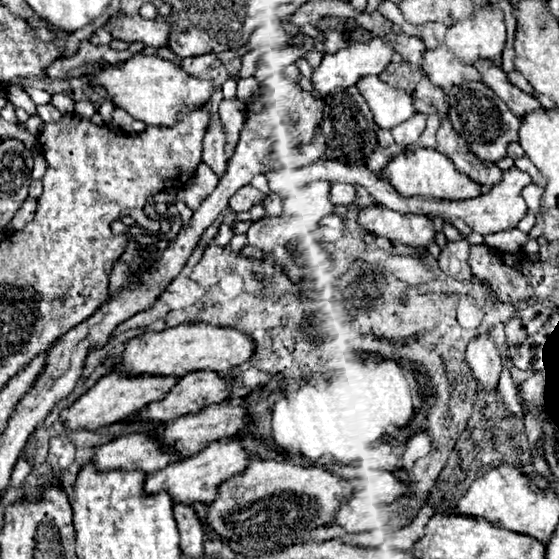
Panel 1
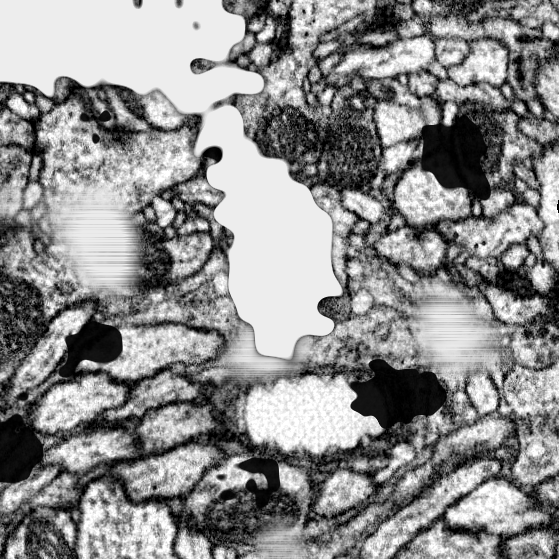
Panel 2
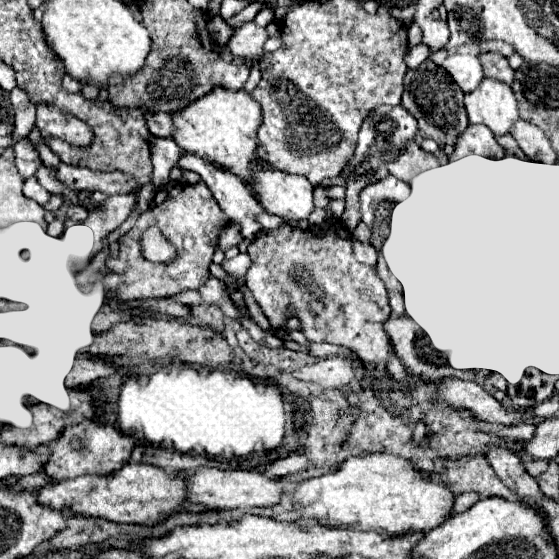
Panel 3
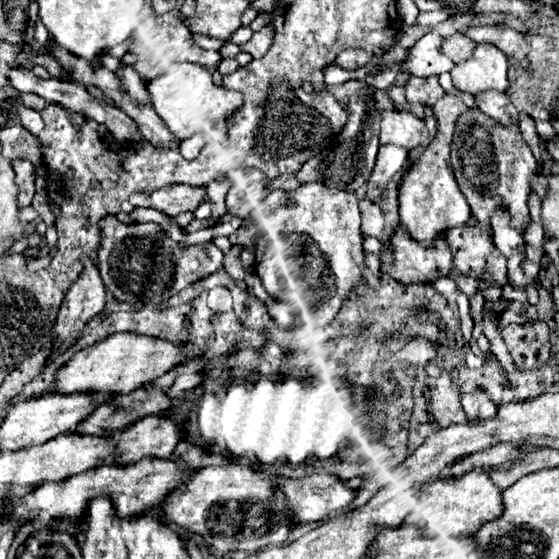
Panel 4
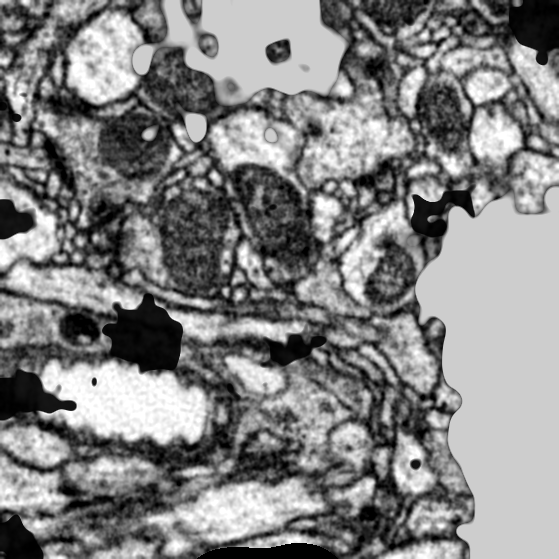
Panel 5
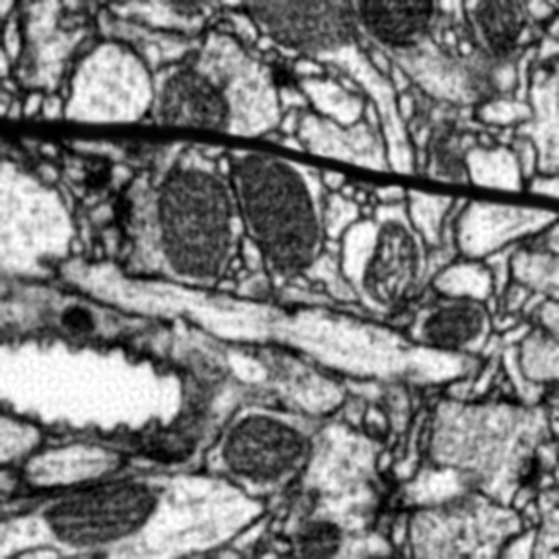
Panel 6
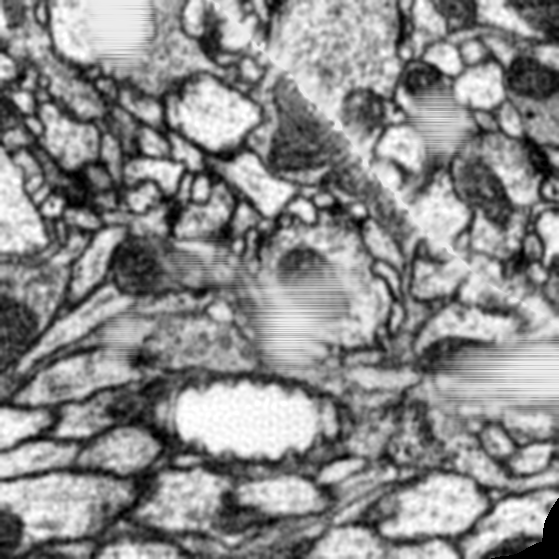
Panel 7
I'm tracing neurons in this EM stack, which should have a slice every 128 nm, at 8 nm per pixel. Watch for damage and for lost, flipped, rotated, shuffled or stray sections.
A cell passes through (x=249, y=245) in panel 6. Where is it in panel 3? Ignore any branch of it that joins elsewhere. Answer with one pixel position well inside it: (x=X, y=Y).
(x=233, y=194)

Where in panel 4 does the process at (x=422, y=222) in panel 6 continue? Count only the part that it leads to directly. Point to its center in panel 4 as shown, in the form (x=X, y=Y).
(x=404, y=128)

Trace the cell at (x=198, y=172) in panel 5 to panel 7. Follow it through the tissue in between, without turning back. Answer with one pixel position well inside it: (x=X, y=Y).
(x=152, y=143)

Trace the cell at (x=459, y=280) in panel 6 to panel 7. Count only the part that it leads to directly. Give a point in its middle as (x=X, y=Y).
(x=431, y=282)

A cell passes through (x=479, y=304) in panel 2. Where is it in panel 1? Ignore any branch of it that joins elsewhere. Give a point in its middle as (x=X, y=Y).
(x=454, y=261)

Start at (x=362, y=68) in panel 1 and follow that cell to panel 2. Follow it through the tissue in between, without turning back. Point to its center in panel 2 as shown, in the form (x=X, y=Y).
(x=403, y=55)

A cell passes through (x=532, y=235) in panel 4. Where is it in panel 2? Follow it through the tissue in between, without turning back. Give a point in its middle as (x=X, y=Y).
(x=485, y=237)

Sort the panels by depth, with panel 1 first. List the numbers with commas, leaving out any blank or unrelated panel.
1, 2, 4, 7, 3, 5, 6

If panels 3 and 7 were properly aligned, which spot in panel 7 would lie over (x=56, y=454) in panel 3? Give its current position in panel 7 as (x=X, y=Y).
(x=62, y=459)

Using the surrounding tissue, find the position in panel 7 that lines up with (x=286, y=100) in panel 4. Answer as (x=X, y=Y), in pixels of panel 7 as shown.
(x=298, y=109)

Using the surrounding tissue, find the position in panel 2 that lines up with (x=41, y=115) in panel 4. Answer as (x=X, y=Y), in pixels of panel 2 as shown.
(x=37, y=109)

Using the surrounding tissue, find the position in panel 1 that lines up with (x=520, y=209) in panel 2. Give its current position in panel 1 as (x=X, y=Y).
(x=519, y=202)

